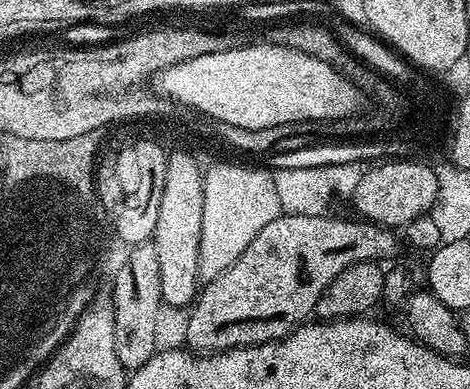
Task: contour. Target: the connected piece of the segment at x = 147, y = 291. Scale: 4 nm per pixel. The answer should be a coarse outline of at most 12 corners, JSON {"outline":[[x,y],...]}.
{"outline":[[153,243],[130,250],[109,286],[124,369],[157,351],[161,266]]}

